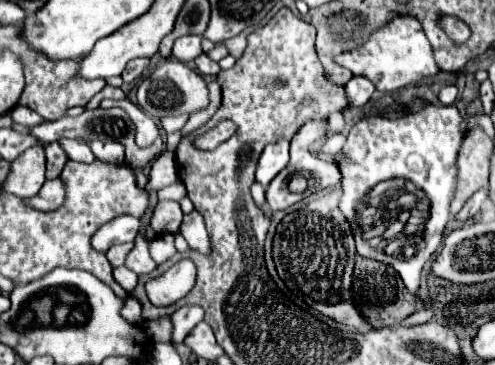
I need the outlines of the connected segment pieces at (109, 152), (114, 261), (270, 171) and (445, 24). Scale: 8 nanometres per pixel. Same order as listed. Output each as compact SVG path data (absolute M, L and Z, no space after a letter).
M92 142L90 148L100 162L108 162L108 164L124 162L125 148L120 142Z
M128 242L128 244L124 244L124 246L114 246L112 250L108 250L108 254L106 254L106 258L108 258L108 262L116 268L116 266L122 266L124 264L124 260L126 260L126 256L128 256L128 252L134 248L134 242Z
M288 140L268 144L258 160L256 182L268 186L272 178L276 178L276 174L286 168L286 164L288 164Z
M452 16L440 18L440 26L446 30L448 36L452 36L452 42L466 42L470 38L470 28L466 28L464 22L460 22Z

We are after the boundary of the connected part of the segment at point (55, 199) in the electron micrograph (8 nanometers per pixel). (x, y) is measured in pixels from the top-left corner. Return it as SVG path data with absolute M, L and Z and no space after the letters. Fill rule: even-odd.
M60 178L56 180L46 180L42 190L34 196L34 198L26 198L24 204L34 208L34 210L56 210L60 208L64 202L64 184L60 182Z

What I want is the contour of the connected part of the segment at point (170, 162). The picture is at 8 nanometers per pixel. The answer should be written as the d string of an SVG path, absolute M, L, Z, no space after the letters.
M164 150L150 168L150 182L146 186L146 190L158 190L162 186L168 186L172 182L179 180L178 164L174 152Z

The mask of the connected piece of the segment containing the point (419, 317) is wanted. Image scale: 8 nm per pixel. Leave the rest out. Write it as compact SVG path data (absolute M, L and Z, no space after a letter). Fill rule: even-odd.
M424 308L424 310L408 316L408 318L404 320L404 324L424 324L424 322L428 322L428 320L432 320L432 318L434 318L434 310Z

